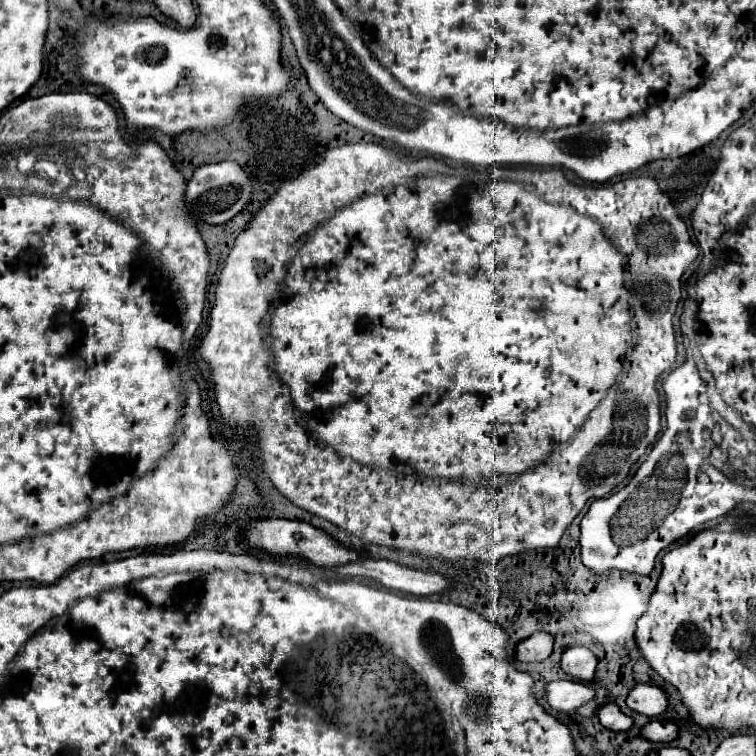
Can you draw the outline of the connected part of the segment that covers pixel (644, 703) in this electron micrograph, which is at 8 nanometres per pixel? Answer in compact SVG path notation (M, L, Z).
M636 684L626 696L626 706L638 714L654 718L668 708L668 696L660 686Z

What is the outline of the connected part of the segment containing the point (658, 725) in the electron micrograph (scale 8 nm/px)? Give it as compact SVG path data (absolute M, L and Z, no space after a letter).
M652 720L642 730L638 732L640 738L648 742L658 742L658 744L668 744L678 736L678 726L670 720Z

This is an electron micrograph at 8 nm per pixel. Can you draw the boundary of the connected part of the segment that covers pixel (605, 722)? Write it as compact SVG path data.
M614 702L604 704L604 706L598 706L598 708L596 708L596 716L598 716L598 720L600 720L600 724L602 724L604 728L614 730L614 732L618 732L618 730L628 730L628 728L632 726L632 720L630 720L626 714L622 714L620 708L618 708Z

